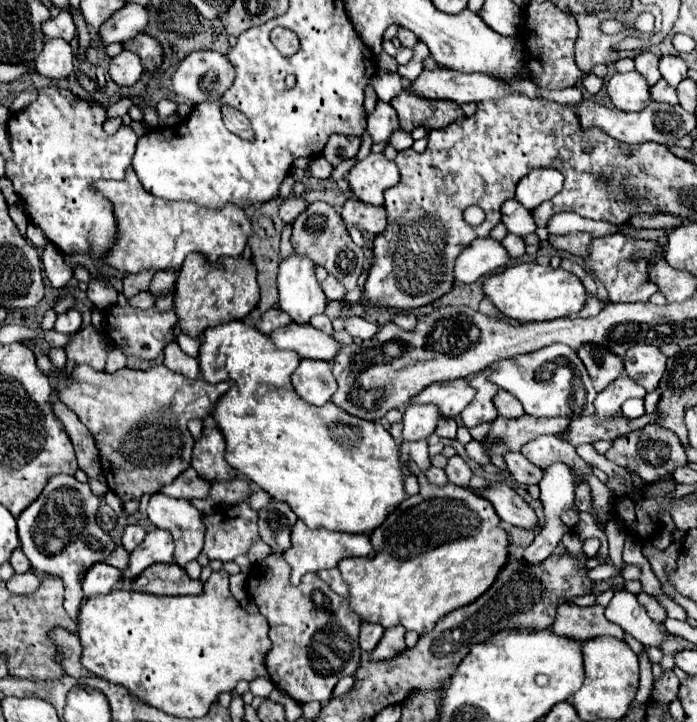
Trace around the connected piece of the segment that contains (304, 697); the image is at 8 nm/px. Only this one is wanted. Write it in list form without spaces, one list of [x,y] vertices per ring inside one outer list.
[[[278,554],[252,566],[248,592],[270,624],[272,648],[266,654],[266,668],[274,686],[300,704],[312,700],[326,704],[336,682],[352,676],[360,664],[360,618],[348,608],[348,600],[332,592],[316,574],[306,574],[298,586],[290,584],[290,566]]]

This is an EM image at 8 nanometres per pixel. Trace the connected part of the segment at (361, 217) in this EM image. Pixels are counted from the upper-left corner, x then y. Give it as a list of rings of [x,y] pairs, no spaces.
[[[358,198],[346,200],[346,204],[342,206],[342,218],[346,220],[346,224],[356,226],[358,230],[370,232],[374,236],[384,232],[386,228],[386,210],[382,206],[366,204]]]

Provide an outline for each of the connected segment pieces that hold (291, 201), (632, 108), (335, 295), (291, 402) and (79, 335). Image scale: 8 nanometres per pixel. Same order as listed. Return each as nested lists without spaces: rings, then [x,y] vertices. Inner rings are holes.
[[[290,196],[290,198],[286,198],[282,204],[280,204],[280,218],[284,220],[284,222],[294,222],[304,210],[306,210],[306,200],[304,198],[296,198],[296,196]]]
[[[636,70],[614,74],[608,82],[608,96],[616,108],[624,112],[638,112],[650,102],[650,86]]]
[[[328,276],[324,282],[322,282],[322,290],[326,294],[328,300],[342,300],[346,296],[346,288],[344,284],[340,284],[334,276]]]
[[[230,320],[204,330],[198,358],[206,382],[216,382],[216,378],[236,382],[212,412],[212,418],[226,438],[228,464],[248,480],[256,482],[272,498],[286,500],[308,528],[322,526],[334,532],[370,536],[370,532],[374,532],[388,514],[406,500],[400,446],[378,422],[354,418],[332,402],[318,408],[298,398],[290,382],[292,372],[300,364],[296,352],[278,350],[258,328],[242,320]]]
[[[92,324],[82,328],[80,332],[76,332],[64,350],[68,356],[68,364],[66,364],[68,374],[72,374],[72,370],[78,364],[88,364],[94,370],[104,370],[104,366],[106,366],[108,342],[102,334],[98,334],[94,330]]]

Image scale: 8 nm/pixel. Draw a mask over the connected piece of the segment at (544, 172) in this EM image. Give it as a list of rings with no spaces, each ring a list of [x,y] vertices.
[[[534,168],[518,182],[516,200],[522,202],[524,208],[534,210],[538,204],[554,198],[562,190],[562,184],[562,172],[556,172],[554,168]]]

